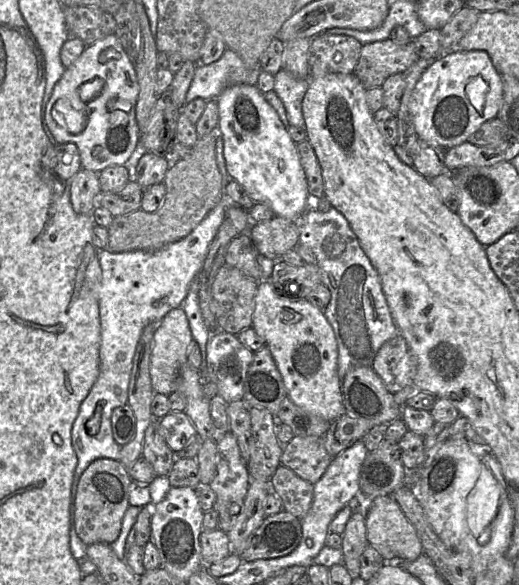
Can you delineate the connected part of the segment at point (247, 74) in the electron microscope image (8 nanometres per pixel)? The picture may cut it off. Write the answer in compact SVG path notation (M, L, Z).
M226 49L217 61L208 65L197 64L192 83L186 94L186 102L191 102L198 97L206 101L216 99L227 87L238 84L256 85L260 71L262 71L261 68L247 68L235 51Z

